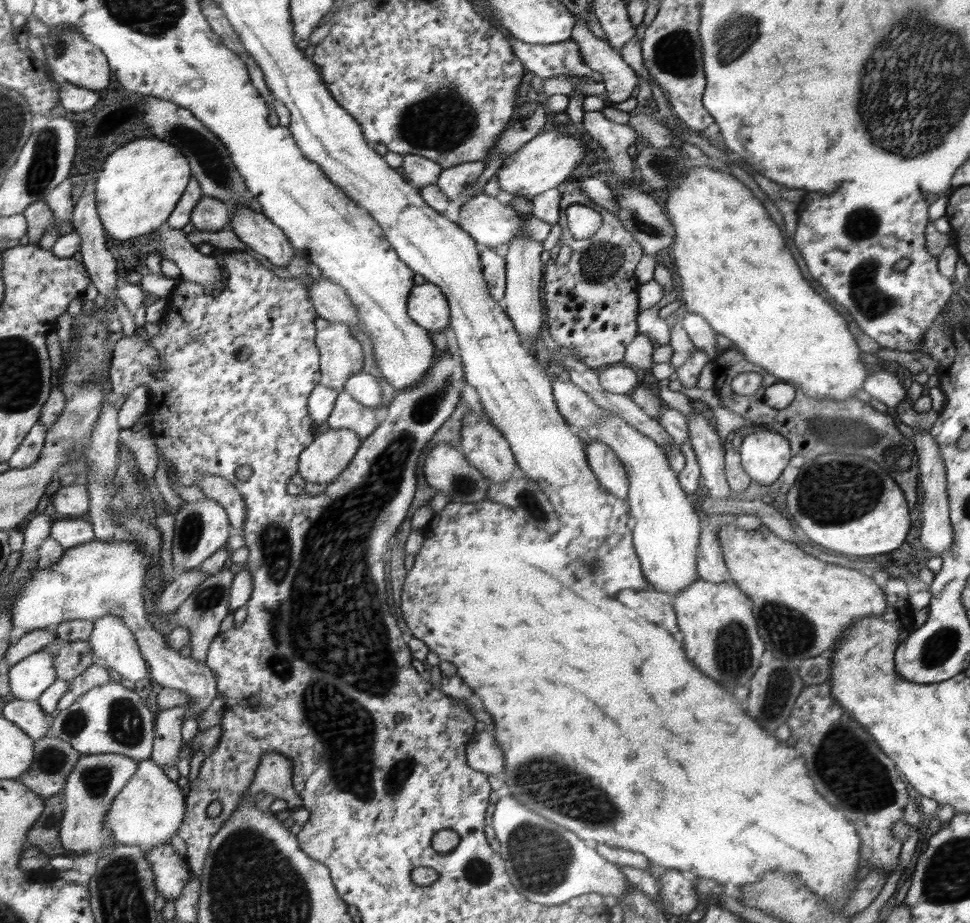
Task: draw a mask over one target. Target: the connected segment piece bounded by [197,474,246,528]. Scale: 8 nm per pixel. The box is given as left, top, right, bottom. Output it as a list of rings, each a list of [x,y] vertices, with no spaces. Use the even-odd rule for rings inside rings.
[[[201,474],[197,484],[205,496],[223,505],[234,528],[243,528],[246,518],[244,499],[236,487],[218,474]]]

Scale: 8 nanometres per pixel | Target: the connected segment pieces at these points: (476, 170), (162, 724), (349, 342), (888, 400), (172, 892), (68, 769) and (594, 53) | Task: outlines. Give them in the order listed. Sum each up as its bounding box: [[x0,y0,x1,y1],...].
[[435,161,488,200],[151,708,185,767],[316,322,366,392],[862,372,906,412],[145,842,192,900],[16,736,82,799],[570,18,639,104]]

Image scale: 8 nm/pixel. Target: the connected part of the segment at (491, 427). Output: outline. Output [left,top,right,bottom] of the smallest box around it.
[459,408,518,484]

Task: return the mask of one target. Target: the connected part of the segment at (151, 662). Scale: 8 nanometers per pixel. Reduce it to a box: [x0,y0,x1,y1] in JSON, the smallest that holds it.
[10,540,217,719]

